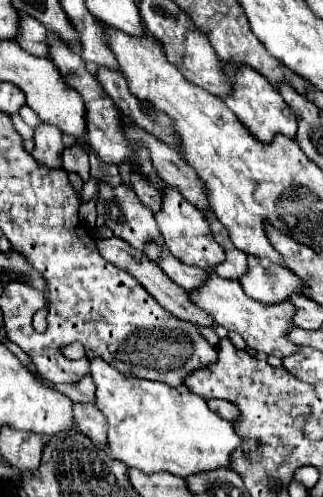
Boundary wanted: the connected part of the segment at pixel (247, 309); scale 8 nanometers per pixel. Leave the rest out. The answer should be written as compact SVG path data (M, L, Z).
M216 272L208 278L208 282L200 290L190 294L190 300L196 306L200 306L204 312L208 312L220 326L224 326L226 330L238 332L244 338L244 342L250 346L250 350L254 352L264 352L268 356L272 354L278 358L286 358L300 350L298 344L288 340L288 334L294 328L294 322L292 322L294 306L290 302L284 302L284 304L256 302L244 294L240 282L220 278Z

